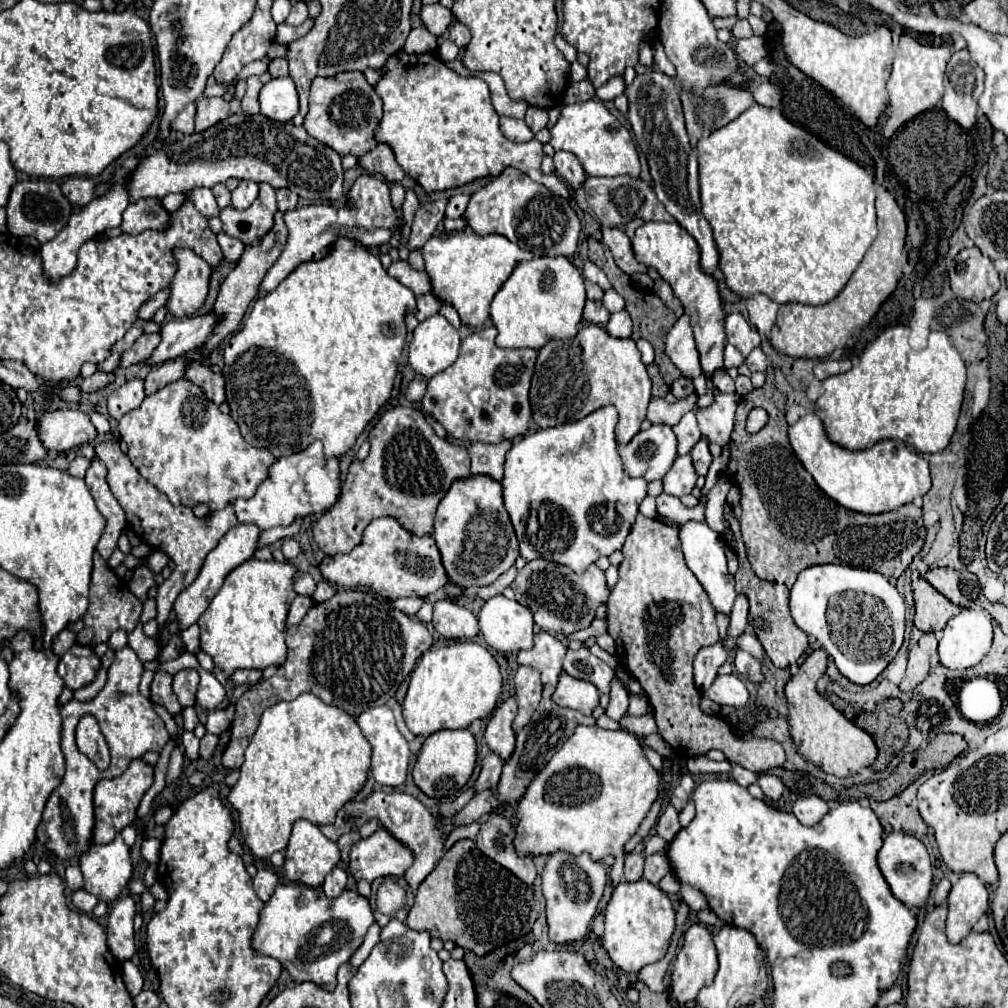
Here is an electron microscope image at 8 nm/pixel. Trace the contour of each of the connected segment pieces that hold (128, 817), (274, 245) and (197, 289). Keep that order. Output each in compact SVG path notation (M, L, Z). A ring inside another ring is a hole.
M132 761L130 767L114 779L100 779L94 787L94 843L110 843L124 827L132 825L136 819L136 809L144 793L154 781L154 769L144 761Z
M278 211L276 217L274 217L274 229L262 239L260 245L252 245L252 247L246 247L246 251L242 253L240 261L236 263L236 267L230 271L230 275L224 279L224 283L220 285L220 293L218 293L218 299L216 299L216 305L214 305L214 311L218 311L220 315L220 323L218 323L218 331L214 331L214 335L210 335L210 339L204 343L202 347L202 353L204 355L210 355L210 351L214 351L222 339L226 339L232 331L236 331L236 327L240 325L244 313L248 311L248 305L254 301L256 297L256 289L258 289L258 283L264 279L266 271L274 265L274 261L280 257L284 245L286 245L286 239L288 239L288 229L286 229L286 223L282 219L282 213Z
M174 249L174 259L178 263L178 271L170 285L172 293L166 307L176 317L194 315L208 295L208 281L212 269L192 249Z

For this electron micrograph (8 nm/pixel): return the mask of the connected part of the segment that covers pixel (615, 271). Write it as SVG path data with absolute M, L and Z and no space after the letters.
M588 239L588 259L590 259L592 263L596 263L596 265L602 267L602 271L604 271L606 277L610 279L612 287L626 299L626 311L630 313L630 317L632 317L632 321L634 321L632 339L642 337L642 339L648 339L648 341L652 343L652 347L654 347L654 351L656 351L656 365L658 365L658 369L660 369L660 375L662 375L662 379L664 379L668 385L672 385L682 373L680 373L680 369L670 361L670 357L664 353L664 339L666 339L668 331L672 329L672 325L676 323L676 315L674 315L652 291L636 289L636 285L632 285L632 281L628 279L628 275L618 269L618 265L616 265L614 259L612 259L610 249L608 249L604 243L600 243L600 241L596 241L596 239Z

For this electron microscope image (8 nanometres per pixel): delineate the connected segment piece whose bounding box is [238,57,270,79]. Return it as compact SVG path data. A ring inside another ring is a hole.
M268 57L248 63L248 65L242 69L242 73L238 75L238 79L248 79L250 75L262 75L262 73L266 73L266 71L268 71L268 63L270 63Z

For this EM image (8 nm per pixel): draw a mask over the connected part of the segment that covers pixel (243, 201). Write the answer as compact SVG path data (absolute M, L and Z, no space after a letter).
M240 181L240 185L232 191L232 207L238 211L248 209L258 197L258 183L256 181Z

